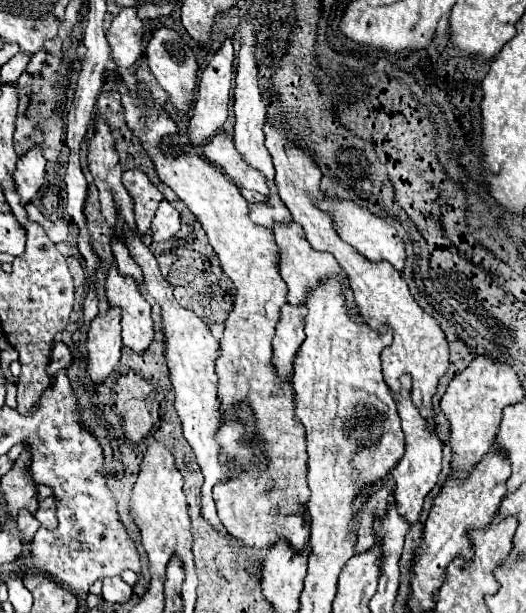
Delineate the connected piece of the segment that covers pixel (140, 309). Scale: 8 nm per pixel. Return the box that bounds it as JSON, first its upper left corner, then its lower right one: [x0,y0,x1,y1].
[106,267,154,355]

